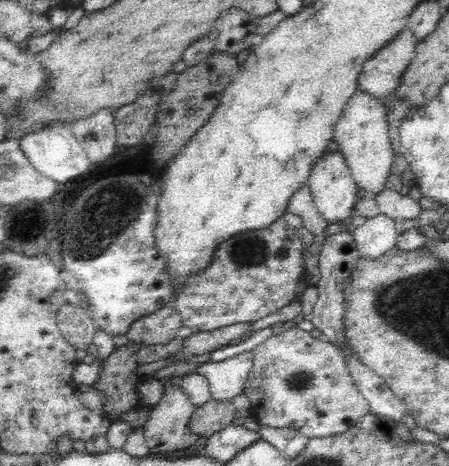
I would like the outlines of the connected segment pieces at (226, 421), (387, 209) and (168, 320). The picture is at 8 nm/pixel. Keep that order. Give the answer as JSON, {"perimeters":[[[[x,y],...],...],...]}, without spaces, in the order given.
{"perimeters":[[[[210,397],[205,404],[193,412],[190,424],[188,424],[190,431],[200,437],[209,437],[230,425],[232,419],[236,417],[232,403],[231,400],[218,402]]],[[[384,189],[375,197],[381,214],[392,220],[413,220],[420,215],[422,208],[419,202],[397,190]]],[[[171,303],[133,322],[125,334],[133,344],[166,345],[174,340],[180,326],[183,326],[180,313]]]]}

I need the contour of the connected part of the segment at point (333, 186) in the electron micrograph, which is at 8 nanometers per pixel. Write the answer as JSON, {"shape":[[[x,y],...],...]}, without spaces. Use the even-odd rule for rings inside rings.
{"shape":[[[339,150],[324,153],[316,161],[316,164],[313,164],[306,183],[310,187],[316,209],[320,212],[320,215],[330,224],[347,224],[348,226],[350,214],[357,204],[358,186],[344,155]]]}

